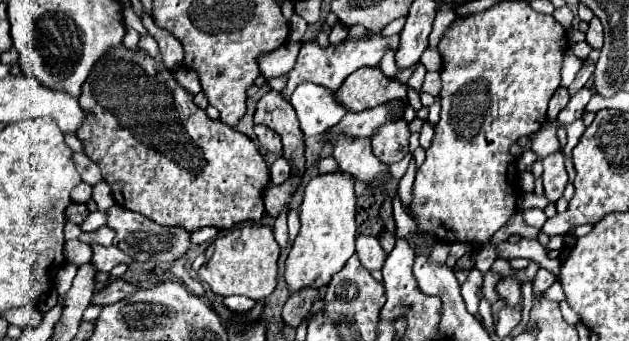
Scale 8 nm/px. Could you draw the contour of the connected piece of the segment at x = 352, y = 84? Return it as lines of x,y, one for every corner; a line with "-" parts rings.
363,67
355,71
355,75
347,77
343,87
335,95
339,97
339,103
343,103
349,111
355,113
391,103
395,99
401,101
399,117
407,107
407,85
387,79
381,73
381,69
369,69
369,67

